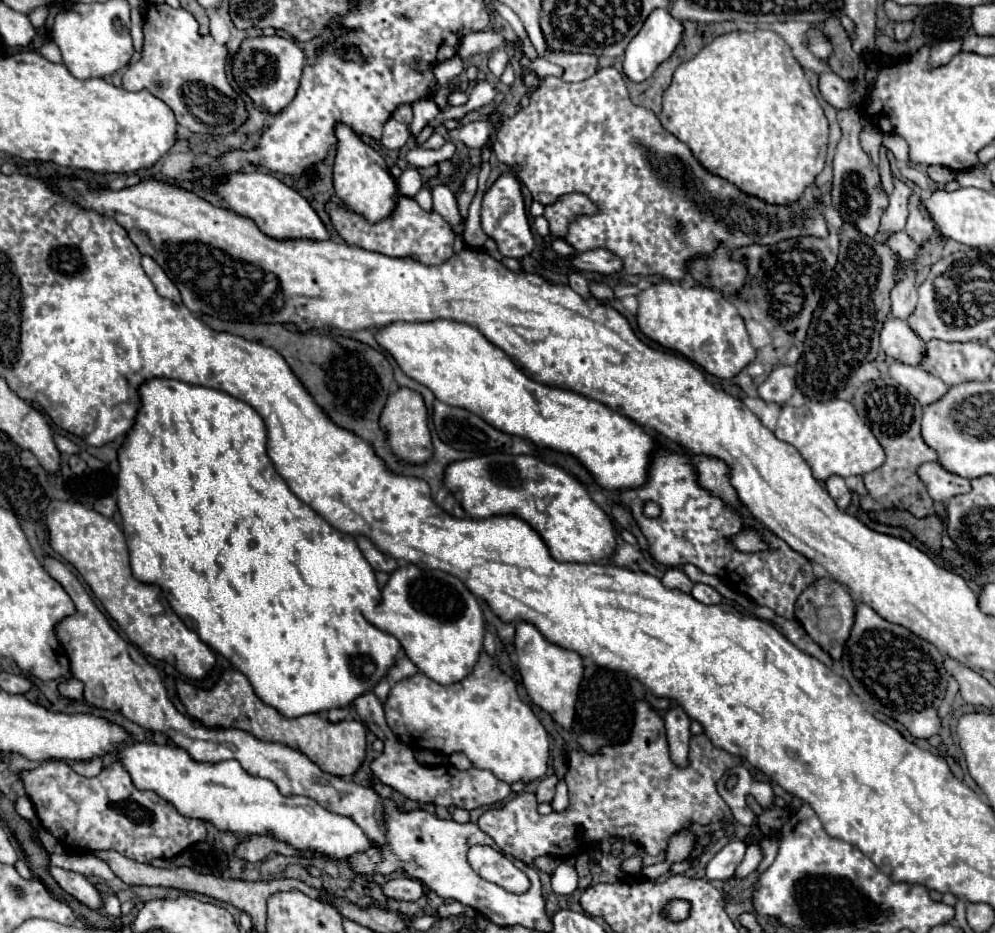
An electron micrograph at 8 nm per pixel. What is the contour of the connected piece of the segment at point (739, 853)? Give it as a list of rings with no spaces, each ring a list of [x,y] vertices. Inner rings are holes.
[[[731,841],[727,843],[705,867],[705,873],[709,879],[719,879],[719,881],[727,881],[735,875],[735,869],[739,867],[739,863],[743,861],[745,855],[745,841]]]

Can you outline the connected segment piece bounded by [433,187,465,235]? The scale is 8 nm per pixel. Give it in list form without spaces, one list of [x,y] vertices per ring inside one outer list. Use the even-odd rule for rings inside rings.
[[[435,187],[433,189],[433,211],[437,211],[453,229],[453,233],[463,235],[465,231],[465,219],[459,213],[457,199],[451,193],[451,189],[445,187]]]

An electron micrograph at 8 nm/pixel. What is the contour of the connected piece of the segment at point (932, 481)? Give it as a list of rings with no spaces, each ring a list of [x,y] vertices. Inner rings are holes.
[[[927,463],[919,467],[919,477],[927,485],[927,491],[935,501],[949,501],[955,495],[963,495],[971,491],[971,481],[949,473],[945,467],[939,463]]]

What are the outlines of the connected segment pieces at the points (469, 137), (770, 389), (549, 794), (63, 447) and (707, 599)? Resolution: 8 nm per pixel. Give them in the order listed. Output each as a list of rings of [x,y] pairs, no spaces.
[[[475,121],[475,123],[467,123],[465,127],[459,129],[459,139],[467,147],[483,147],[487,143],[491,131],[493,131],[491,121]]]
[[[779,365],[775,367],[769,377],[759,385],[759,397],[765,403],[777,403],[785,405],[791,395],[795,393],[795,367]]]
[[[547,775],[547,777],[543,777],[543,779],[539,781],[537,791],[535,791],[539,803],[543,803],[543,801],[551,803],[551,799],[553,799],[553,795],[555,795],[555,783],[557,783],[557,777],[555,777],[555,775]]]
[[[55,435],[53,439],[55,439],[55,445],[57,445],[57,449],[59,449],[61,453],[67,453],[67,455],[79,453],[79,447],[77,447],[73,441],[69,441],[67,437],[63,437],[63,435]]]
[[[697,583],[697,585],[693,587],[691,595],[693,595],[697,601],[705,603],[705,605],[717,605],[717,603],[721,603],[721,601],[723,601],[723,597],[721,597],[713,587],[703,585],[703,583]]]

